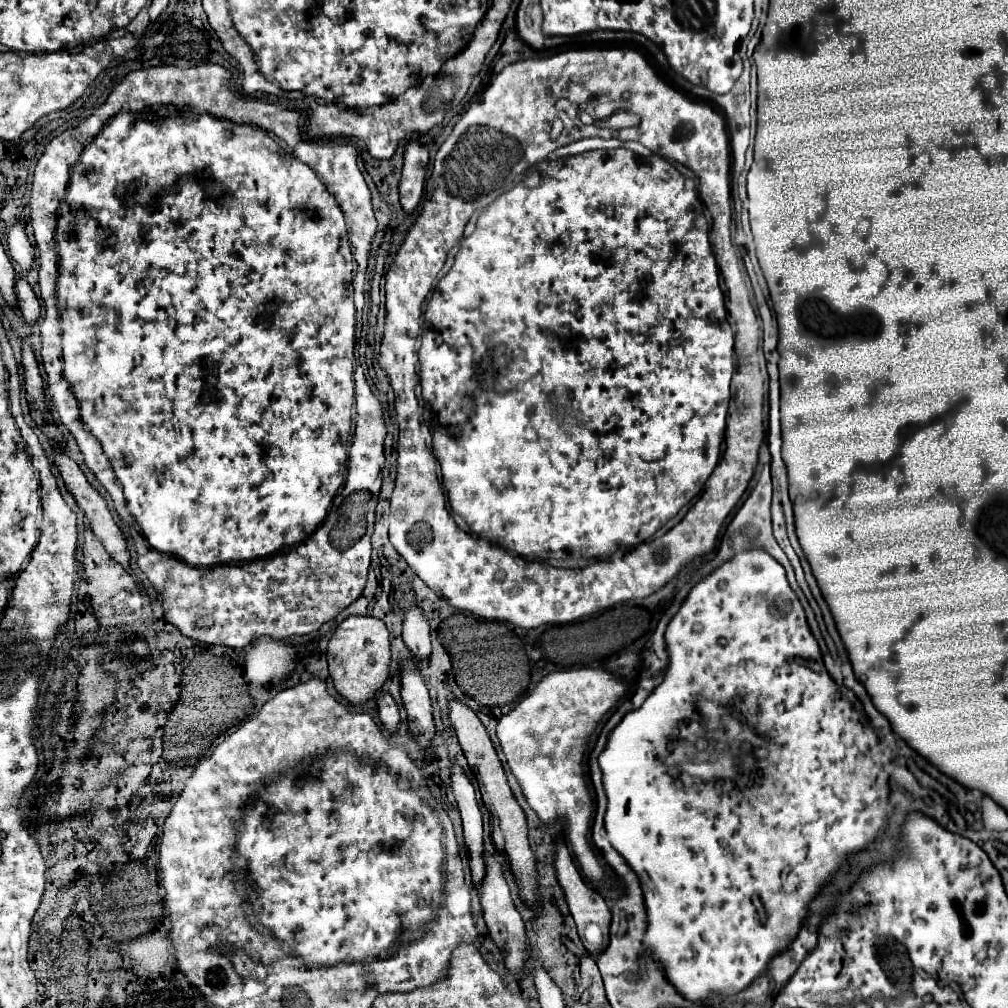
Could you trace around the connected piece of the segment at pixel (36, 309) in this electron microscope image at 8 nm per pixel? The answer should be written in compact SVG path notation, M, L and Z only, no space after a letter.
M23 275L15 277L15 295L17 295L17 305L23 313L23 319L27 323L37 321L41 315L41 305L39 305L39 299L35 297L31 285L27 283L27 279Z

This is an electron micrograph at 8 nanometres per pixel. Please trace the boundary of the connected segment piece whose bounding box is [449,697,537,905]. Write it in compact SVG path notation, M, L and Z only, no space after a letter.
M457 697L449 699L449 719L451 725L455 729L455 735L459 739L459 745L467 757L467 763L471 767L471 771L477 777L479 789L481 789L481 797L483 797L483 805L489 809L491 813L491 823L499 825L503 839L505 839L505 853L511 861L511 869L513 875L517 877L519 889L521 889L521 899L527 905L533 905L533 901L537 901L537 893L533 893L533 885L537 885L537 881L533 881L533 873L535 873L535 865L533 865L533 851L529 849L529 841L527 841L527 821L525 821L525 813L523 809L517 805L507 779L505 779L505 771L499 763L497 751L489 739L489 733L485 729L485 725L479 721L479 717L475 715L475 711L465 705L463 701L459 701Z

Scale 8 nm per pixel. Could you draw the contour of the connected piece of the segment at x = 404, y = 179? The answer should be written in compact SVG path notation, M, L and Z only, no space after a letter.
M411 141L405 149L405 165L403 165L401 181L399 181L401 207L407 215L415 211L423 195L427 163L429 163L429 149L419 145L417 141Z

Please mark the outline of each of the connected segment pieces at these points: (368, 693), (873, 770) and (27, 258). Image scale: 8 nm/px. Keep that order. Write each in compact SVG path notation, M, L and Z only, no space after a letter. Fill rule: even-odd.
M351 615L347 617L333 637L329 639L327 647L327 661L329 673L333 679L335 689L349 701L349 703L363 703L373 699L375 693L383 687L389 671L391 651L389 651L389 631L385 623L377 617L369 615Z
M755 547L755 549L743 549L743 551L737 551L737 553L735 553L729 561L725 561L725 563L723 563L721 567L717 567L713 573L709 573L709 575L707 575L707 577L703 577L703 579L699 579L699 581L691 587L691 591L689 591L689 595L685 597L685 601L681 603L679 611L677 611L677 613L673 615L673 619L669 621L667 631L665 631L665 643L667 643L669 663L667 663L665 677L663 677L661 685L657 685L657 689L655 689L655 691L653 691L653 693L645 699L645 703L643 703L639 709L633 709L633 711L625 713L625 717L621 719L621 723L619 723L619 725L617 725L617 727L609 733L607 745L605 745L605 749L601 751L601 755L599 755L599 759L597 759L597 761L599 761L601 773L603 773L603 787L605 787L605 795L607 795L605 831L607 831L609 843L611 843L611 845L613 845L613 849L615 849L615 851L617 851L617 853L619 853L619 855L627 861L627 865L629 865L629 867L637 873L637 877L639 877L639 881L641 881L641 889L643 889L643 903L645 903L645 915L647 915L647 917L645 917L645 921L647 921L647 931L645 931L645 939L643 939L645 949L649 951L649 955L653 957L653 961L655 961L655 963L659 963L659 967L661 967L661 971L663 971L665 979L667 979L667 981L675 987L675 991L677 991L683 999L687 999L687 1001L691 1001L691 1003L705 1003L705 1001L709 1001L709 999L713 999L713 997L729 997L729 995L737 995L737 993L745 991L747 987L751 987L755 979L759 979L761 975L765 975L765 973L767 973L767 969L769 969L771 959L775 959L775 957L777 957L777 953L779 953L779 955L781 955L781 953L785 953L785 951L789 949L789 945L793 943L793 939L799 935L799 931L801 931L801 927L803 927L803 921L805 921L805 919L807 919L807 915L811 913L811 907L809 907L809 905L811 905L811 903L813 903L813 901L821 895L823 887L831 881L831 877L833 877L833 875L835 875L841 867L845 867L845 865L847 865L849 857L851 857L853 853L861 853L863 849L867 849L869 845L873 845L873 843L877 841L877 837L881 837L881 835L885 833L887 819L889 819L889 811L891 811L891 805L889 805L889 797L891 797L891 789L889 789L891 763L889 763L889 759L885 759L885 757L883 757L883 753L881 753L881 763L877 763L875 755L869 751L869 749L871 749L871 741L875 741L875 731L873 731L873 727L871 727L871 725L863 719L863 705L861 705L861 701L859 701L859 699L857 699L857 697L855 697L855 695L853 695L847 687L837 685L837 683L831 679L831 675L827 673L827 669L825 669L825 665L823 665L821 649L819 649L819 645L817 645L815 637L811 635L811 629L809 629L807 619L805 619L805 611L803 611L803 607L801 607L801 603L799 603L797 595L793 593L793 589L791 589L791 587L789 587L789 583L787 583L785 569L783 569L783 565L781 565L779 561L775 561L771 555L767 555L767 551L765 551L765 549ZM721 719L723 720L724 728L718 731L713 731L719 728ZM720 752L725 753L727 757L731 757L734 763L736 763L742 771L748 770L749 773L742 772L740 773L740 777L735 779L722 779L722 782L724 782L722 784L719 780L716 780L711 782L709 785L705 785L705 783L701 783L699 779L693 779L693 777L689 777L689 775L683 771L677 771L676 767L679 767L679 756L684 757L680 758L680 761L700 764L709 763L709 761L711 761L711 757L713 757L713 753L718 754ZM753 893L763 895L763 905L765 905L765 913L767 913L767 921L765 921L765 925L761 923L761 925L759 925L759 929L757 929L757 911L755 911L755 905L751 903Z
M13 225L7 233L7 247L9 247L9 255L19 263L19 267L23 271L29 271L33 265L33 257L35 257L35 249L29 243L23 225Z

